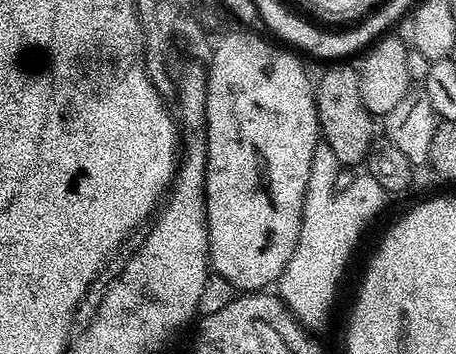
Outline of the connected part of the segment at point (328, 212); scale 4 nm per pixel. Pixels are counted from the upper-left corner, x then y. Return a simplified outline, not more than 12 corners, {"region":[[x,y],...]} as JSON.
{"region":[[311,155],[299,243],[275,283],[310,331],[328,319],[349,256],[380,215],[368,175],[338,189]]}

